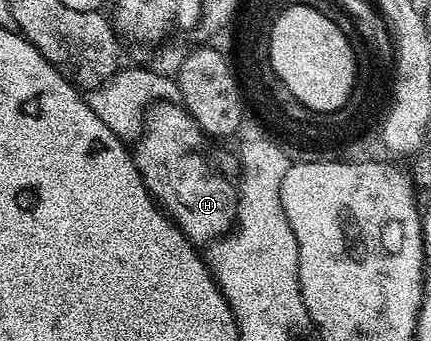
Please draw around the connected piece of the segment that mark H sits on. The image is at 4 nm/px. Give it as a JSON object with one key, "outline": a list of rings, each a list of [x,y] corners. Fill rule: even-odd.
{"outline":[[[157,101],[148,109],[143,134],[133,145],[135,166],[148,193],[196,247],[206,247],[212,241],[218,241],[220,237],[230,234],[239,211],[239,194],[236,186],[212,168],[208,154],[205,151],[203,154],[203,140],[205,140],[203,130],[182,104],[174,101]]]}

